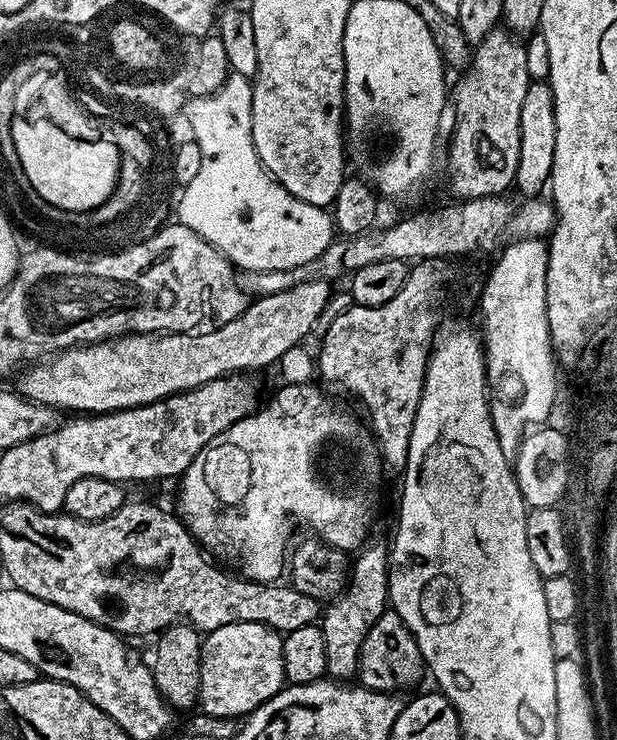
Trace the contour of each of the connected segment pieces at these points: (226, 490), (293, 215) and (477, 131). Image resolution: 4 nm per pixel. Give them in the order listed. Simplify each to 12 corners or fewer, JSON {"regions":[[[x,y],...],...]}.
{"regions":[[[309,382],[280,386],[178,480],[217,561],[271,584],[296,520],[365,547],[380,445]],[[252,80],[183,118],[202,152],[179,223],[237,269],[290,270],[332,245],[331,211],[264,169]],[[498,26],[450,96],[448,188],[516,182],[527,50]]]}

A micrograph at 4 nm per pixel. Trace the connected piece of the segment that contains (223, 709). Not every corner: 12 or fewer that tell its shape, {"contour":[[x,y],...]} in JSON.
{"contour":[[281,633],[203,637],[199,707],[243,718],[285,687]]}

